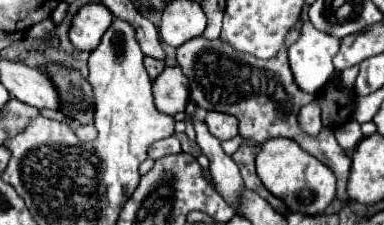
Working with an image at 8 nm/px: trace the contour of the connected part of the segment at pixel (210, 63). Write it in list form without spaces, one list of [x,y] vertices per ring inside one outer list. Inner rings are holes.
[[[297,21],[295,27],[287,33],[285,47],[271,59],[257,59],[249,53],[235,51],[229,43],[221,39],[197,37],[197,39],[191,39],[189,43],[183,43],[177,49],[177,61],[189,79],[189,99],[197,107],[205,111],[219,111],[219,113],[235,115],[239,121],[239,135],[243,139],[253,141],[255,145],[263,145],[265,141],[273,137],[289,137],[297,141],[301,149],[317,157],[321,163],[325,163],[335,173],[337,197],[345,199],[347,177],[351,171],[351,157],[339,147],[331,129],[321,129],[317,137],[311,137],[311,135],[305,135],[297,123],[299,109],[315,101],[313,95],[301,91],[293,83],[293,75],[289,71],[287,49],[291,43],[299,39],[299,35],[301,35],[301,21]]]

